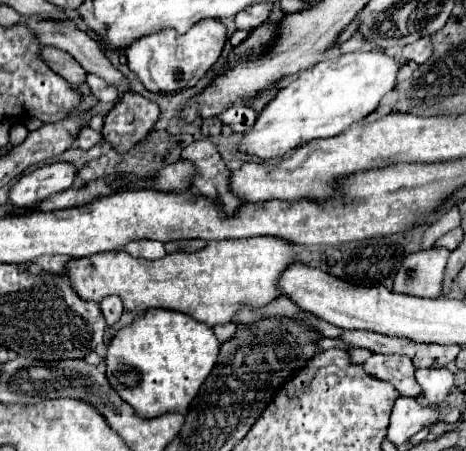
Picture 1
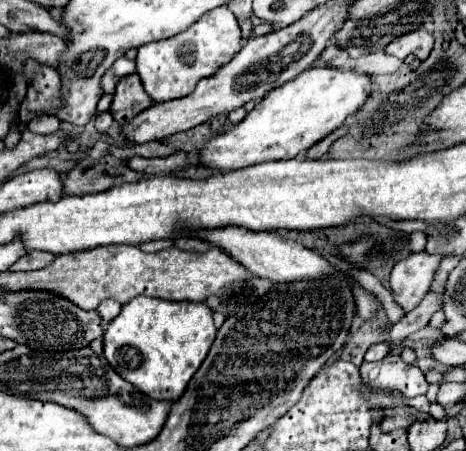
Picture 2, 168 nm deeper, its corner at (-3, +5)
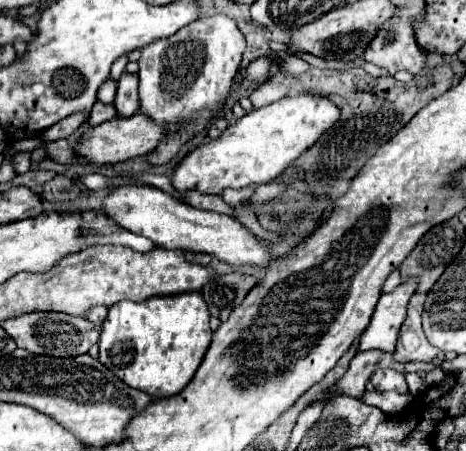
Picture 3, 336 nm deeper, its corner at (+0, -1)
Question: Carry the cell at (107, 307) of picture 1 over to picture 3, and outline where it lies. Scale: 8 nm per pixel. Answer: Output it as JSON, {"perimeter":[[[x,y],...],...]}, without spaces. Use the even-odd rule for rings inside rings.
{"perimeter":[[[91,307],[87,313],[85,313],[85,319],[89,319],[91,323],[95,323],[97,327],[105,321],[107,317],[107,307]]]}

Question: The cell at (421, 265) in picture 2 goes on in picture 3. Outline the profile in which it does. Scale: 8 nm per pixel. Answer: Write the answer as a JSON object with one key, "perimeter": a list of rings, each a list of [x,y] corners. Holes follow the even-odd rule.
{"perimeter":[[[409,279],[401,283],[395,291],[381,295],[375,313],[371,317],[371,323],[367,325],[367,329],[359,339],[359,351],[371,351],[371,349],[387,353],[395,351],[395,339],[401,323],[405,321],[407,303],[415,293],[415,287],[417,287],[415,279]]]}

